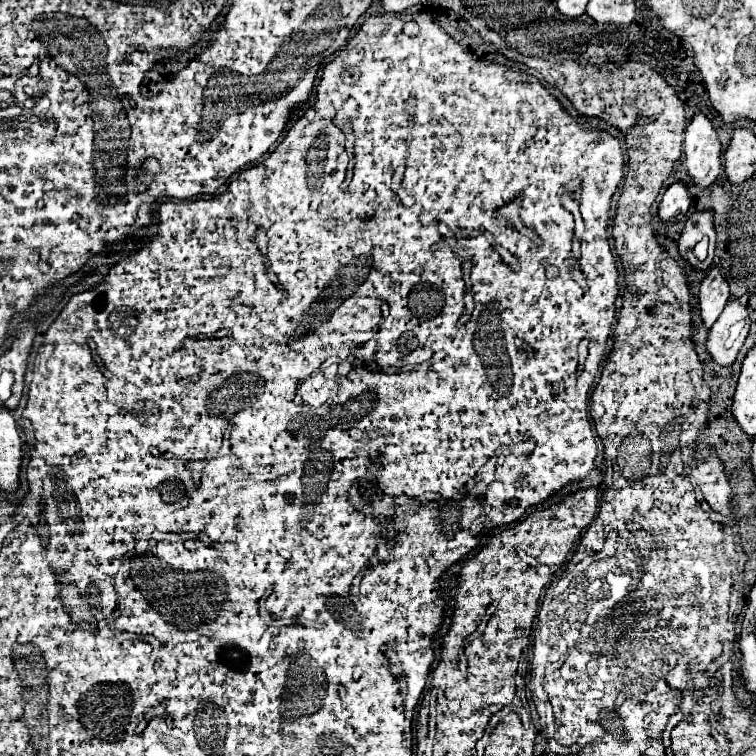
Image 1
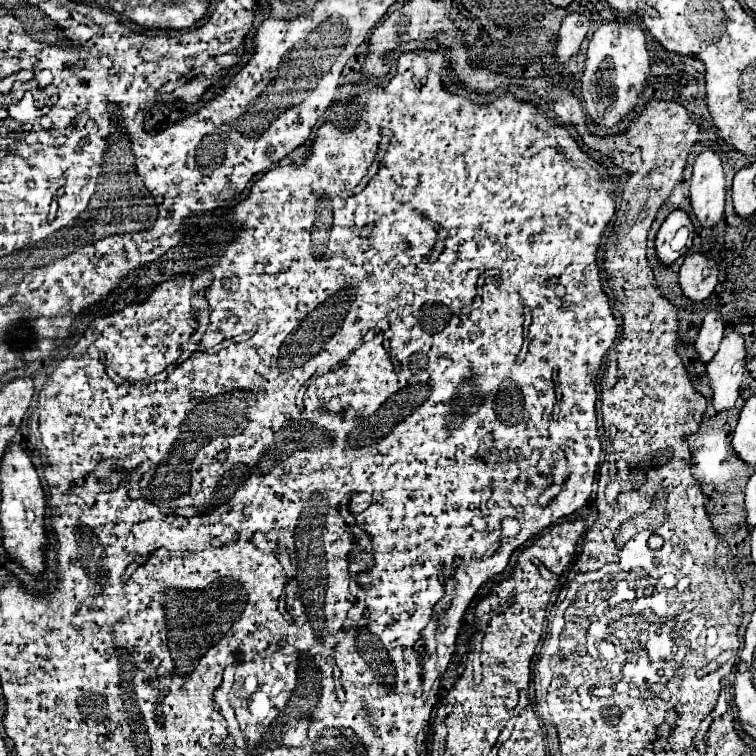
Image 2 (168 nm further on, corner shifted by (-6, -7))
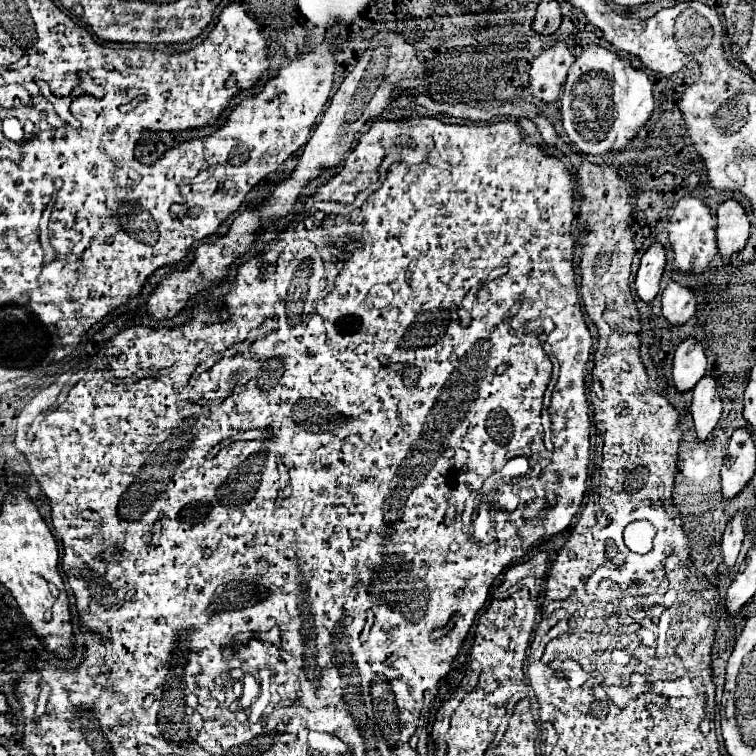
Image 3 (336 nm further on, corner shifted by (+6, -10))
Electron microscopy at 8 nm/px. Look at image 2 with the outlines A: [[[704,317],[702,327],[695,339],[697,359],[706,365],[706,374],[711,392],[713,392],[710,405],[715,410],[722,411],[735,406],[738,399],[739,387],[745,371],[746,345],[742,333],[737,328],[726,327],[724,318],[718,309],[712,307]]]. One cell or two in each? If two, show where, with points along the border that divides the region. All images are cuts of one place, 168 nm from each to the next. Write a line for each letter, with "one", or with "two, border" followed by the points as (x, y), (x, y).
A: two, border (726, 327), (717, 351), (706, 365)

